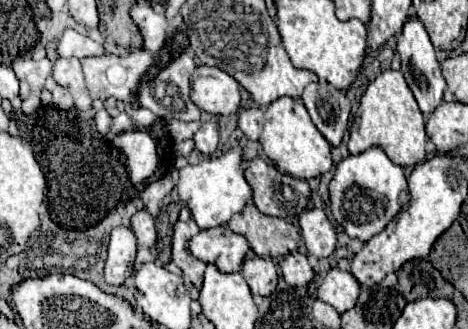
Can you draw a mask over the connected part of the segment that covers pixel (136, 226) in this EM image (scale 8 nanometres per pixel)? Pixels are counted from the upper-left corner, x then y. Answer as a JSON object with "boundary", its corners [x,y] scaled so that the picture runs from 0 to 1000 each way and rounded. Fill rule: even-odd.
{"boundary":[[[295,638],[282,657],[282,699],[295,723],[295,778],[286,796],[286,827],[308,802],[333,790],[333,693],[329,663],[316,650],[316,638]]]}

